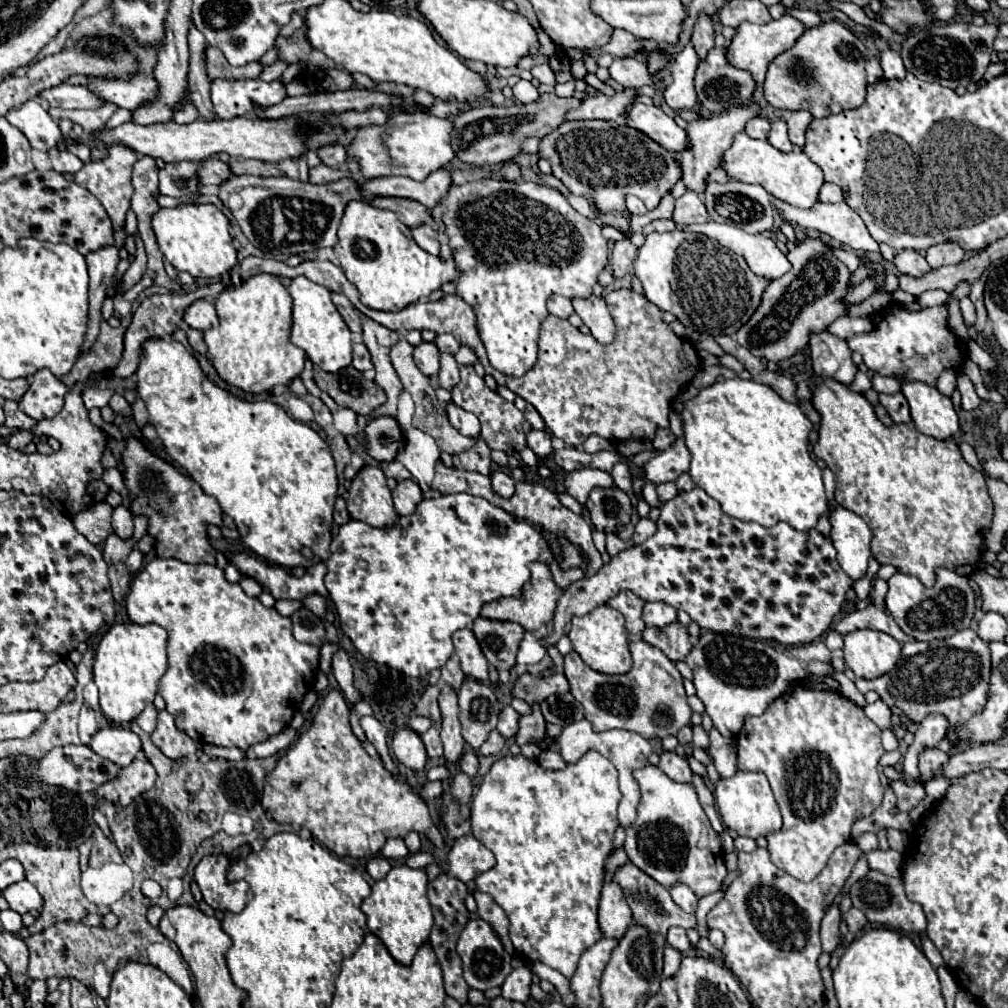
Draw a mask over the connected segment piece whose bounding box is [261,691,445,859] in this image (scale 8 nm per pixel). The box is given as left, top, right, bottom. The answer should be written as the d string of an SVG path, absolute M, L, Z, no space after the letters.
M329 691L323 705L317 709L309 731L301 733L297 743L285 751L277 761L277 767L265 779L263 807L271 813L277 823L291 823L311 831L311 835L325 845L337 857L375 857L381 853L383 845L391 837L405 837L409 831L425 833L435 847L443 847L445 839L441 831L433 825L425 801L411 793L407 783L393 779L379 761L373 761L363 749L361 741L353 735L349 725L349 705L341 691Z

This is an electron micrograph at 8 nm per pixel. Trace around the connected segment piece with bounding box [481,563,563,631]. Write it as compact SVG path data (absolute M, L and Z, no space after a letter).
M533 563L531 565L531 573L533 573L533 583L527 583L527 589L523 593L527 597L503 597L503 599L497 599L493 603L487 603L481 609L481 615L485 619L491 619L491 621L519 623L519 625L523 625L523 629L529 629L529 631L537 631L537 629L541 629L541 625L549 623L553 619L553 611L555 611L557 599L561 597L563 591L555 585L555 581L553 581L551 571L547 569L547 565Z

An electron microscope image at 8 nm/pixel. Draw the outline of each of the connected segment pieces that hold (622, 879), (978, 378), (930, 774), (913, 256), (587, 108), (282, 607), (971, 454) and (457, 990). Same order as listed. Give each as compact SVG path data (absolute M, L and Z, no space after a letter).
M625 863L613 877L613 881L617 881L625 893L625 899L633 911L635 919L645 919L645 921L635 921L637 925L643 925L645 929L651 929L653 933L661 933L665 935L669 927L679 925L683 929L695 927L695 915L687 915L683 909L679 909L679 905L675 905L675 901L671 901L669 889L663 889L663 885L659 885L653 877L647 877L647 873L643 873L641 869L637 869L631 863Z
M966 358L961 368L974 384L976 393L981 399L997 403L1004 401L1004 397L999 392L994 394L994 392L986 389L980 368L970 358Z
M937 747L935 749L923 749L923 753L919 753L919 771L921 771L921 777L925 781L933 779L935 773L939 771L939 767L947 761L947 753L939 751Z
M905 249L905 251L897 251L895 253L895 267L911 277L923 277L923 273L931 271L931 267L927 265L925 257L913 249Z
M627 87L613 97L599 95L599 97L589 97L581 103L581 107L573 109L567 113L567 119L605 119L605 121L617 121L625 107L631 105L637 99L637 89Z
M279 599L277 603L275 603L275 609L281 613L281 615L285 615L285 617L289 617L291 613L295 613L297 609L301 607L301 601L289 601L289 599Z
M961 443L961 445L959 445L959 449L961 449L963 459L965 459L971 467L975 467L977 471L981 471L981 473L983 473L983 467L981 467L981 461L979 461L979 457L977 457L975 449L973 449L971 445L967 445L967 443Z
M441 873L435 881L429 883L429 901L431 901L431 909L433 909L433 917L435 917L435 925L431 929L431 937L429 937L429 943L433 947L433 951L437 953L437 959L441 963L441 969L443 969L443 979L445 979L445 993L449 997L453 997L455 1001L459 1001L461 1005L469 1003L469 985L465 983L463 979L463 971L461 971L461 959L455 951L455 945L457 945L457 939L459 939L459 933L463 931L465 923L469 921L469 911L465 907L465 897L469 895L467 887L463 881L459 879L453 879L445 873Z

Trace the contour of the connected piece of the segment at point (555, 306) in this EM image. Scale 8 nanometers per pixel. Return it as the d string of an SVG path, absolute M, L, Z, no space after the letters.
M551 295L549 301L547 301L547 309L549 309L549 313L553 313L553 315L557 315L561 319L567 319L573 313L571 299L567 299L563 295Z

